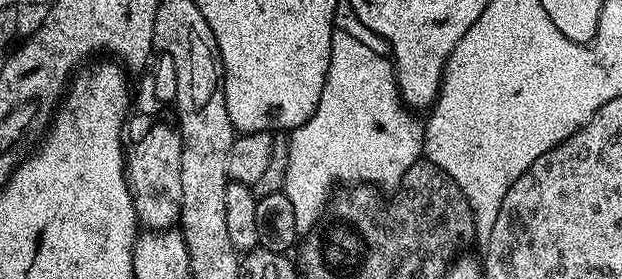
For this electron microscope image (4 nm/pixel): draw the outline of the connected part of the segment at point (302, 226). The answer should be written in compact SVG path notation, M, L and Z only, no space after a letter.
M334 29L323 96L319 96L319 104L313 115L303 125L296 126L287 138L289 159L283 193L295 208L295 228L298 235L308 235L308 230L317 221L322 221L321 213L324 210L326 213L330 205L329 193L336 182L370 182L373 186L400 187L403 176L423 158L422 123L408 118L404 112L406 113L397 93L397 75L392 61L384 54L371 52L367 44L355 40L355 36L348 32Z

